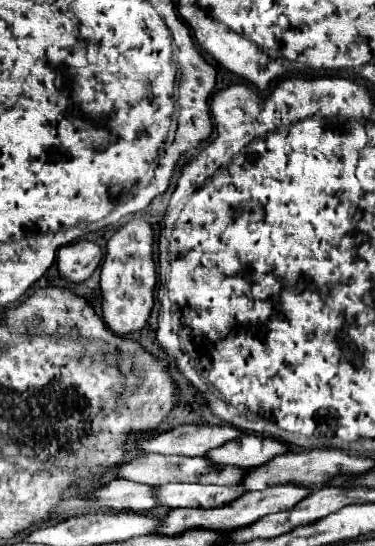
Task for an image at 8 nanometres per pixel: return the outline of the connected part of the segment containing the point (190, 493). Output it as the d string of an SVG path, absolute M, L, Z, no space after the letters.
M164 484L158 486L156 496L168 508L220 508L246 494L242 484L212 486L212 484Z

